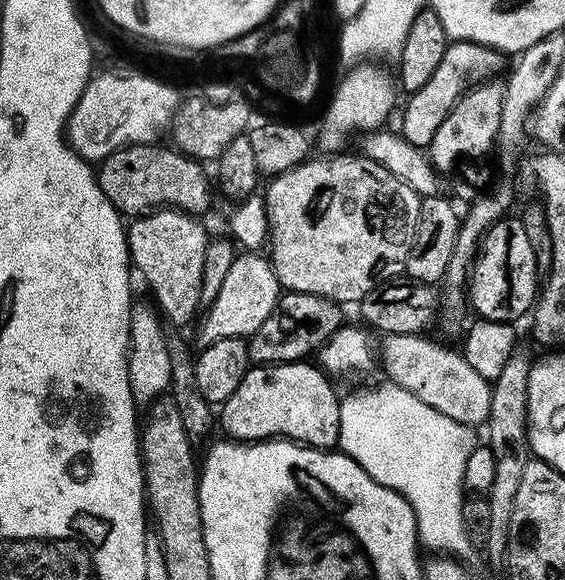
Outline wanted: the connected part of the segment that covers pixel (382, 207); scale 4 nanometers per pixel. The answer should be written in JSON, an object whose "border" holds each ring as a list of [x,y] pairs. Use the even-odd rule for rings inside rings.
{"border":[[[341,154],[326,155],[329,156],[326,160],[310,158],[304,164],[297,164],[291,170],[272,177],[266,183],[269,185],[263,191],[263,199],[269,219],[268,263],[282,289],[319,294],[348,306],[356,305],[384,280],[392,280],[404,273],[407,254],[411,254],[415,242],[423,197],[370,156],[337,155]]]}

